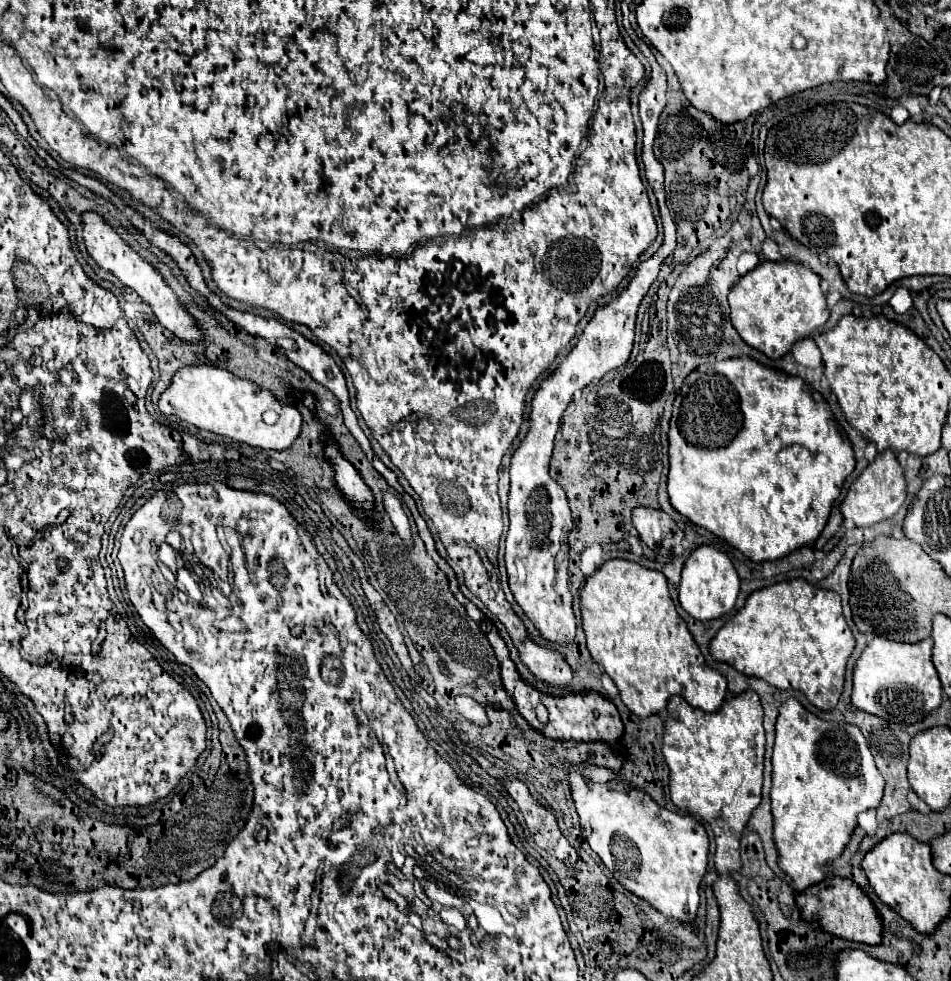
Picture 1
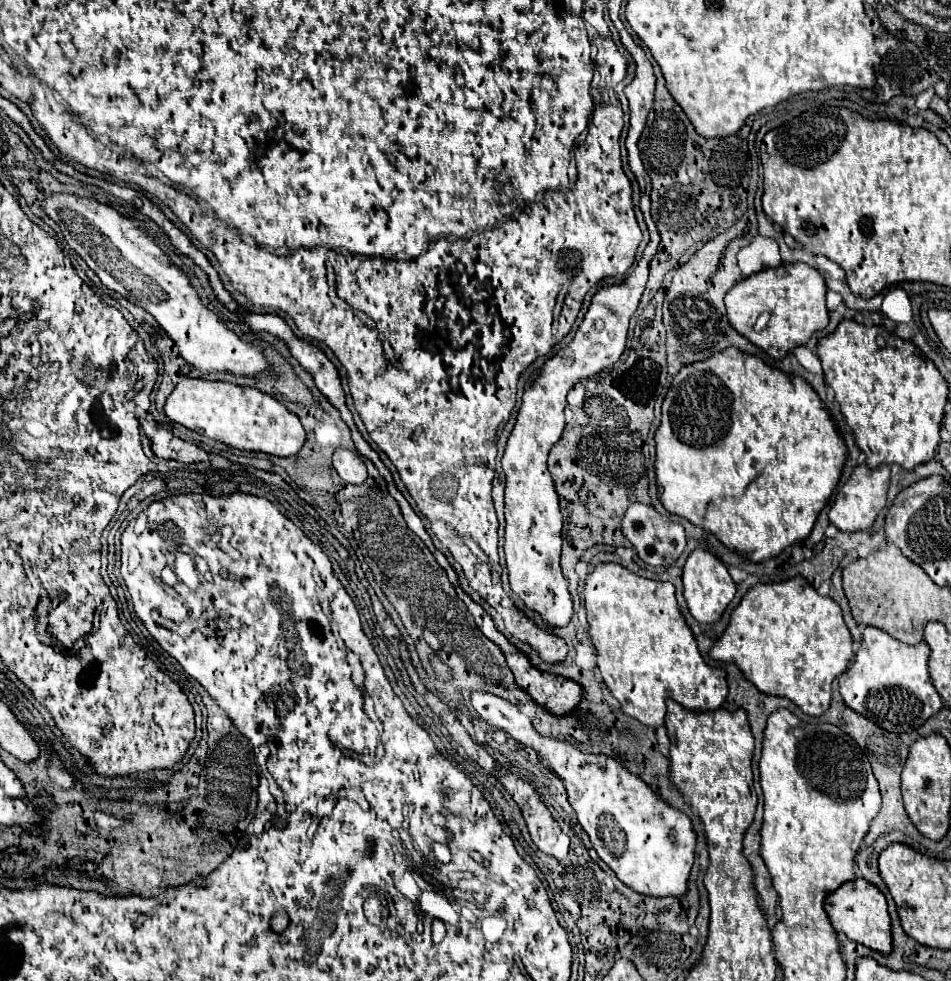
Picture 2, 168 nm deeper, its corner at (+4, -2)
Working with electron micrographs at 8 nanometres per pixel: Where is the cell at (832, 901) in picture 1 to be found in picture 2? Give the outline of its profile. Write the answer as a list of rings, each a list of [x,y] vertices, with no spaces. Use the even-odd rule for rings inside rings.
[[[857,878],[841,884],[833,894],[827,894],[825,910],[831,920],[831,926],[837,930],[837,934],[847,936],[853,942],[865,944],[879,952],[891,950],[891,922],[887,914],[887,902],[885,896],[867,880]]]

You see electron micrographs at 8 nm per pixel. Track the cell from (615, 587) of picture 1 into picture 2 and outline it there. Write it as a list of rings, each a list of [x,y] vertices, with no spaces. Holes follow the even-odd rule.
[[[599,562],[585,582],[585,608],[591,628],[591,642],[597,648],[597,666],[601,678],[605,686],[611,690],[611,694],[619,700],[621,710],[625,714],[637,718],[641,724],[657,728],[663,724],[665,698],[673,698],[693,712],[709,712],[725,704],[725,670],[711,668],[701,658],[693,632],[677,608],[675,586],[671,582],[641,578],[623,568],[621,564]]]

